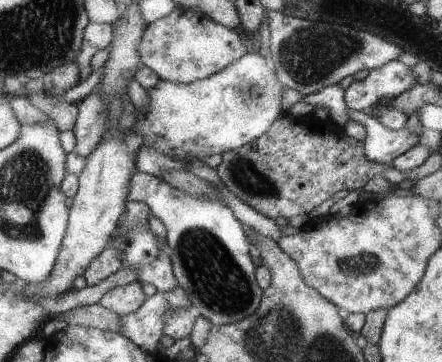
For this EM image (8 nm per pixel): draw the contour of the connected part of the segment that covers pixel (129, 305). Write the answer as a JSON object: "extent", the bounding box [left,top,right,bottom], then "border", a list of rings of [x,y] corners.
{"extent":[99,280,147,317],"border":[[[138,280],[108,290],[99,300],[99,303],[104,308],[117,312],[122,317],[138,311],[138,308],[146,302],[146,299],[147,296],[144,294],[144,286]]]}

